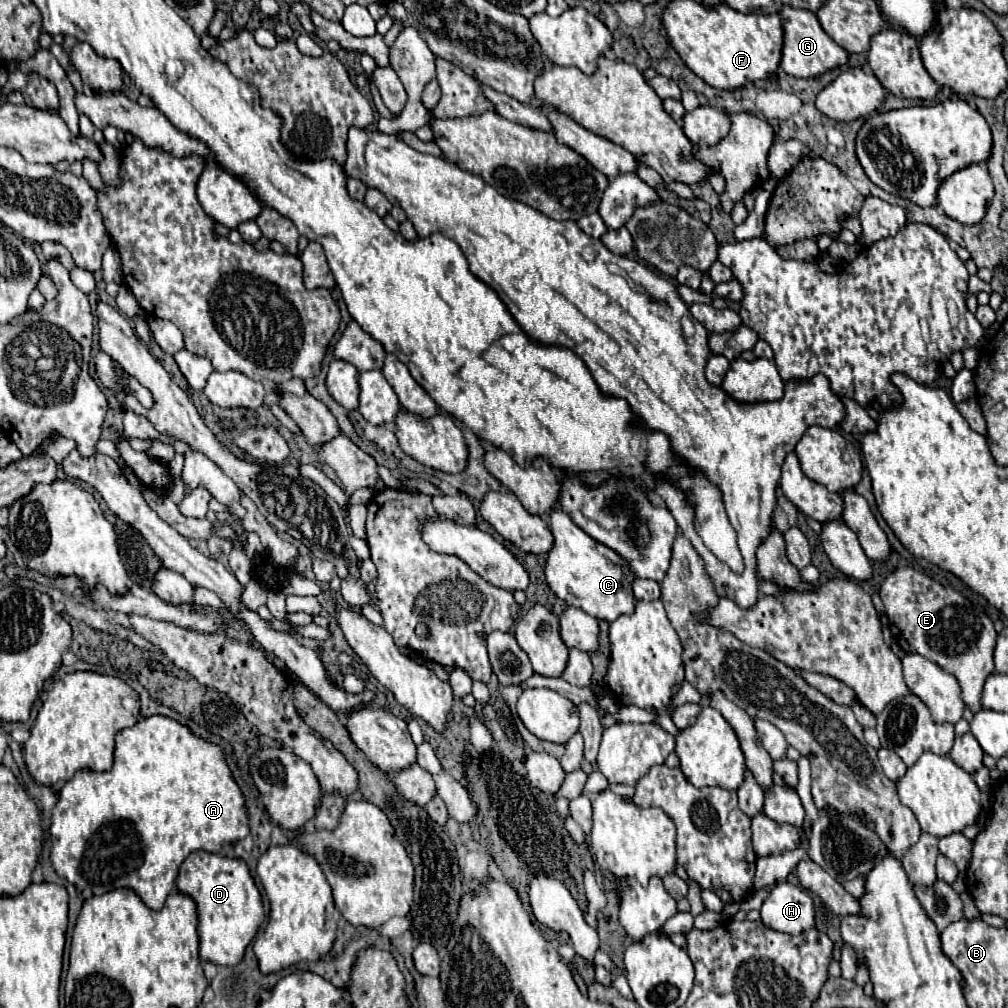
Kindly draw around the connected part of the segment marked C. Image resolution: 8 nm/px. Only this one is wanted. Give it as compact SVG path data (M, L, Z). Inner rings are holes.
M555 506L549 514L549 528L555 538L553 550L547 554L545 576L549 588L565 600L569 606L575 606L597 620L613 622L619 616L635 610L635 596L631 592L633 572L627 562L605 544L593 540L587 532L583 532L573 520Z

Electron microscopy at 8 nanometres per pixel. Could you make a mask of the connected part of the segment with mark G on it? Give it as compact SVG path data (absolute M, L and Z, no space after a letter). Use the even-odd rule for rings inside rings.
M785 6L781 10L781 24L785 32L785 44L783 44L783 62L781 68L795 76L795 78L817 78L825 74L827 70L835 70L839 66L845 66L849 60L849 52L841 48L833 38L827 36L827 32L821 28L817 16L809 10L795 10L791 6Z

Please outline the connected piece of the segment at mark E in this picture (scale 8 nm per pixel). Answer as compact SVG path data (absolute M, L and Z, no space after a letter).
M899 568L889 574L879 596L889 616L889 628L903 652L921 654L941 670L953 674L961 684L965 706L979 712L983 684L987 676L995 672L993 650L997 632L989 616L975 610L963 594L941 586L937 580L913 568Z

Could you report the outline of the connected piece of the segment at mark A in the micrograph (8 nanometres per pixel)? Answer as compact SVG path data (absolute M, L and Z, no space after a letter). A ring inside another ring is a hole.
M149 716L149 718L141 718L135 726L131 728L123 728L117 732L115 736L115 764L111 770L107 772L87 772L87 768L83 768L83 772L77 772L59 792L59 802L53 808L53 818L51 818L51 862L53 868L59 876L67 878L71 884L75 884L75 888L85 896L97 896L97 894L105 894L109 890L115 888L133 888L141 900L151 908L151 910L161 910L165 904L165 898L169 896L169 892L175 888L175 880L177 880L177 870L181 866L181 862L195 850L205 850L205 852L219 852L225 844L229 842L237 842L241 838L245 838L249 834L249 816L247 816L247 808L245 808L245 796L239 788L239 784L235 782L227 762L225 762L225 750L201 736L195 736L187 726L179 724L173 718L167 716Z

